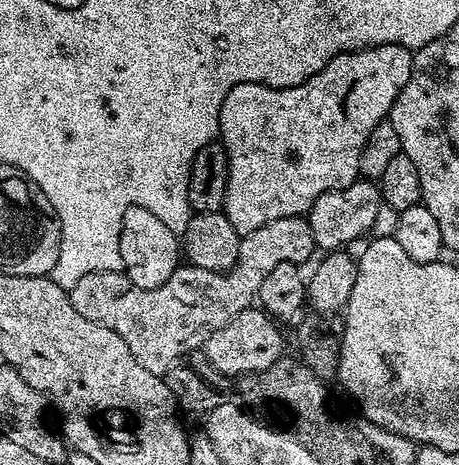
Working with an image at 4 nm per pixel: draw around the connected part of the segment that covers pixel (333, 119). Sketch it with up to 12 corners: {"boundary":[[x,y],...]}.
{"boundary":[[333,57],[232,86],[218,131],[238,234],[359,180],[414,59]]}

